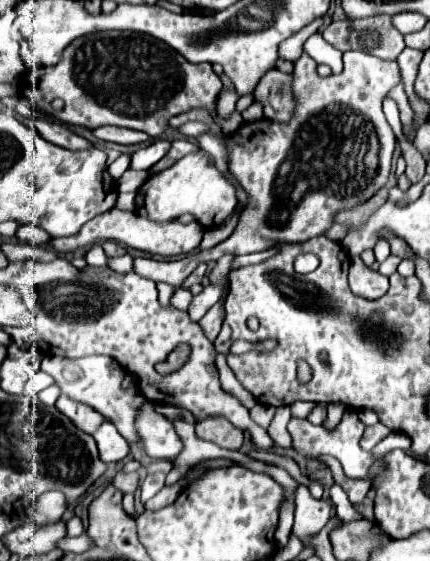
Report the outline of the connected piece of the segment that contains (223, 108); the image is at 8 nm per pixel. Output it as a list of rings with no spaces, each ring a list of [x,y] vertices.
[[[234,88],[232,90],[224,90],[220,94],[220,100],[218,100],[218,118],[226,118],[234,110],[236,100],[238,100],[238,92]]]

